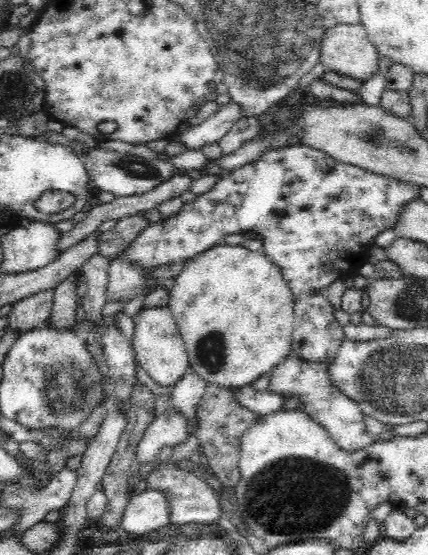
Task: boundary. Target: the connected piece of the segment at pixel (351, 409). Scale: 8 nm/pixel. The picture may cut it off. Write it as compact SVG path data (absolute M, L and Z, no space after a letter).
M292 352L268 373L270 392L286 397L286 402L293 398L299 401L297 410L307 413L311 419L321 423L327 434L341 450L355 452L379 440L373 436L364 425L364 414L357 402L334 388L329 382L327 362L307 362Z

